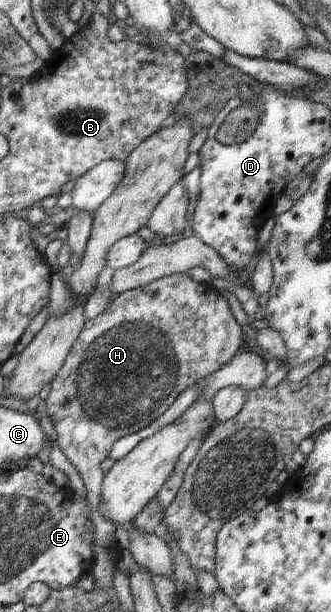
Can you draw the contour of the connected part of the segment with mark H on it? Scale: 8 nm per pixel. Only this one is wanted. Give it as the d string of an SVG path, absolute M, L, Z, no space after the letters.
M171 274L159 278L157 281L151 282L146 286L127 290L121 294L107 306L106 310L99 316L88 319L83 324L81 333L77 336L73 347L69 350L68 357L64 361L62 368L52 381L52 389L46 399L47 413L53 420L54 429L57 432L58 446L64 453L65 457L73 464L73 467L79 472L83 483L85 484L87 495L86 498L90 505L91 519L95 532L95 551L93 563L90 568L91 574L94 577L94 583L99 590L103 592L109 590L113 583L113 573L117 569L114 560L114 553L110 546L115 532L115 525L112 521L103 517L98 511L100 497L102 494L102 481L104 471L101 469L101 464L108 458L111 448L117 440L122 437L137 433L140 429L151 425L154 419L157 419L163 412L169 409L169 406L177 399L178 395L185 391L190 385L196 384L203 378L206 378L214 371L221 369L235 354L246 346L245 335L242 333L242 327L234 315L233 309L228 304L224 297L219 297L217 290L208 284L201 284L189 278L188 274Z

